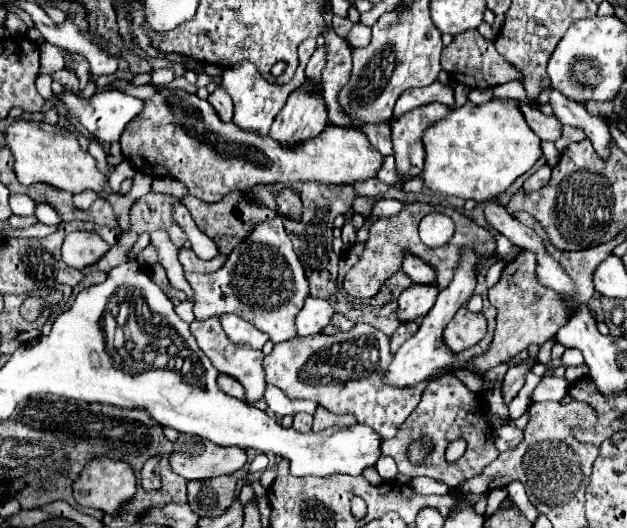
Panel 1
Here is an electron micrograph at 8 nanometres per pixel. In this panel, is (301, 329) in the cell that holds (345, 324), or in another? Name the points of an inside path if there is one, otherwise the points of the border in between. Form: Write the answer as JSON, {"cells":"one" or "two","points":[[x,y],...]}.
{"cells":"two","points":[[321,333],[321,331],[328,324],[330,324],[330,320],[332,319],[332,316],[335,313]]}

